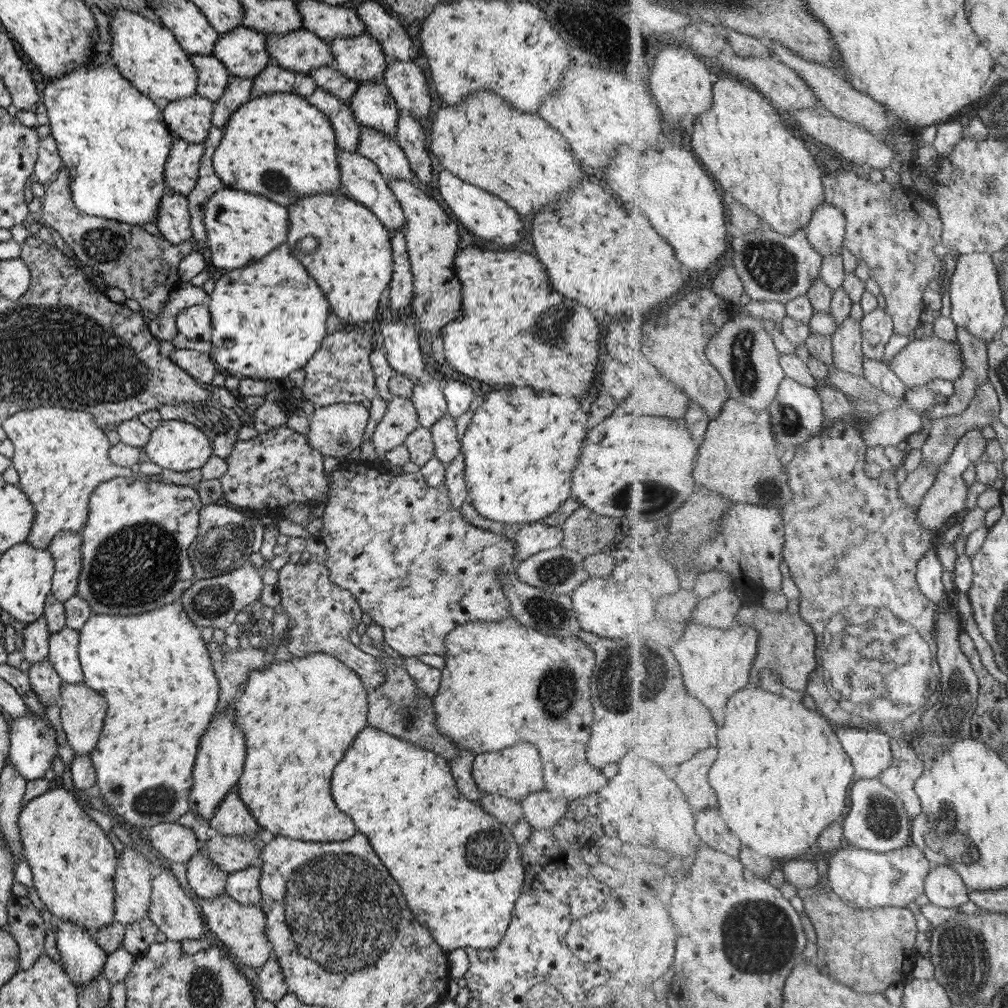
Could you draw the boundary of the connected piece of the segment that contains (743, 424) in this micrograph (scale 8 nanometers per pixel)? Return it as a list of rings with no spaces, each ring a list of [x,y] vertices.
[[[730,398],[723,406],[723,410],[715,420],[708,424],[706,440],[700,446],[698,462],[694,470],[694,479],[699,486],[707,487],[713,492],[721,493],[726,499],[736,503],[765,504],[765,498],[759,492],[759,484],[773,482],[781,476],[781,457],[777,452],[782,449],[775,438],[771,414],[768,409],[755,412],[747,404],[739,404],[737,400]]]

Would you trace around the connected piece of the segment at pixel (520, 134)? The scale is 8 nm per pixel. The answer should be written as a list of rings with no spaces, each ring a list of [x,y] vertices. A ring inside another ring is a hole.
[[[479,89],[465,96],[455,106],[445,106],[441,103],[433,114],[429,130],[430,152],[439,162],[439,168],[448,170],[458,180],[483,189],[485,192],[500,198],[507,203],[519,216],[533,216],[545,204],[559,200],[567,188],[575,186],[577,180],[583,178],[583,172],[573,162],[567,142],[559,132],[555,132],[545,120],[535,114],[523,114],[503,102],[499,96],[487,89]]]

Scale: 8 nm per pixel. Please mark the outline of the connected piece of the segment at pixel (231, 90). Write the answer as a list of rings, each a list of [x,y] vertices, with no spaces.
[[[230,75],[221,96],[212,103],[211,124],[223,128],[231,113],[251,98],[251,87],[251,79]]]

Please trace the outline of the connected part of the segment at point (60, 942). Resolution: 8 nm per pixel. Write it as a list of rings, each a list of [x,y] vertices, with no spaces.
[[[71,922],[56,923],[56,948],[61,956],[58,963],[75,988],[91,985],[89,980],[103,970],[107,954],[83,928]]]

